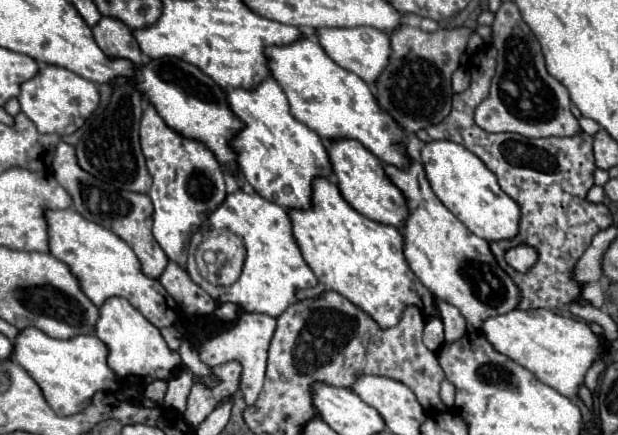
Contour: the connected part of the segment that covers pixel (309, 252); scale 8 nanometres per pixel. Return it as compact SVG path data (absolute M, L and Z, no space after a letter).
M316 177L312 181L310 209L288 209L288 215L302 257L318 277L314 289L296 291L298 299L336 291L370 315L380 329L394 327L408 305L422 305L426 317L438 315L436 297L410 273L402 257L402 233L392 225L372 221L352 209L330 179Z

